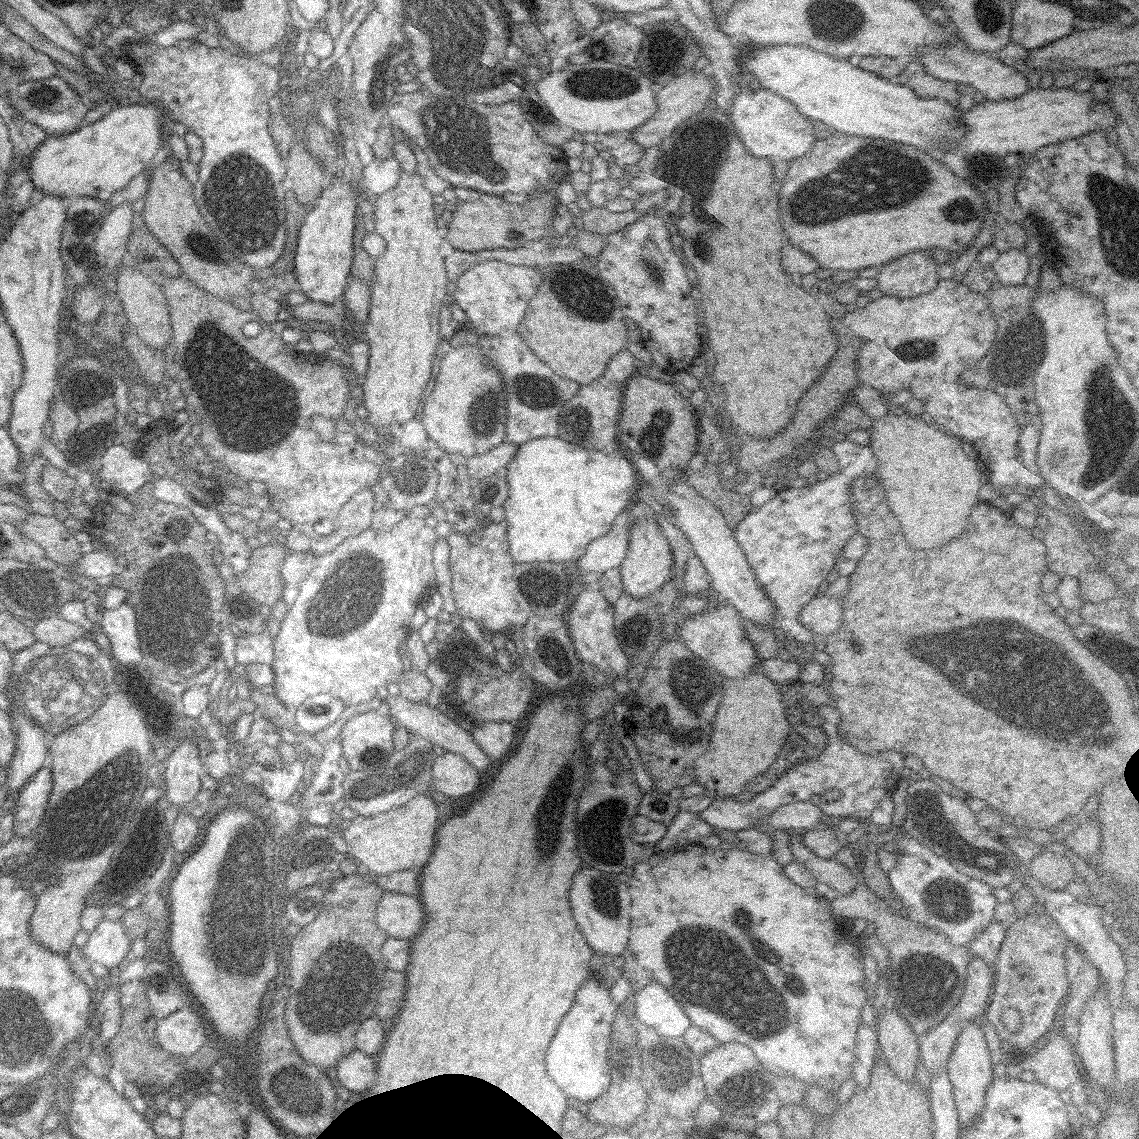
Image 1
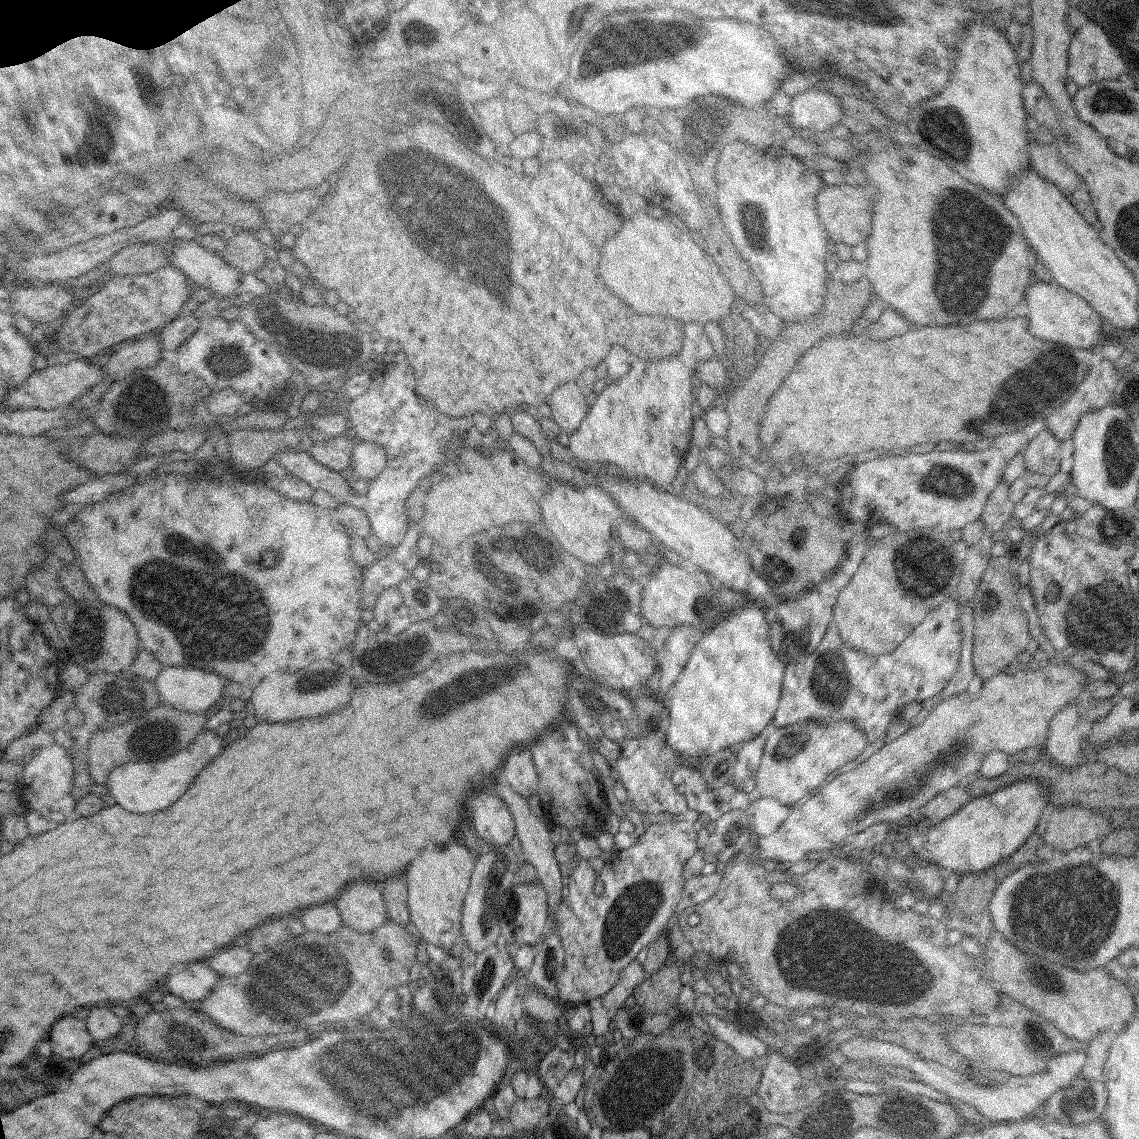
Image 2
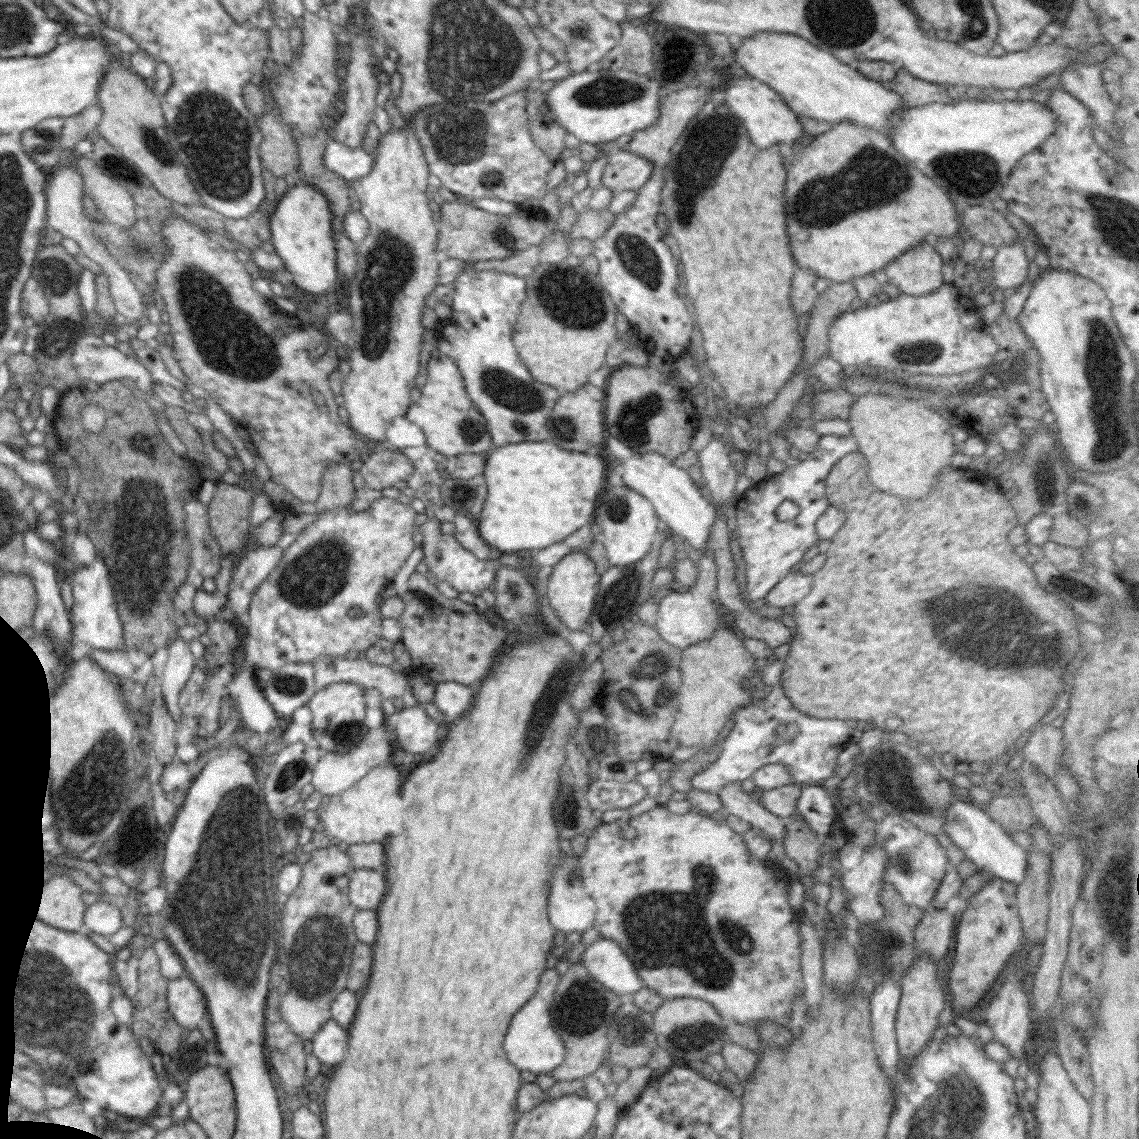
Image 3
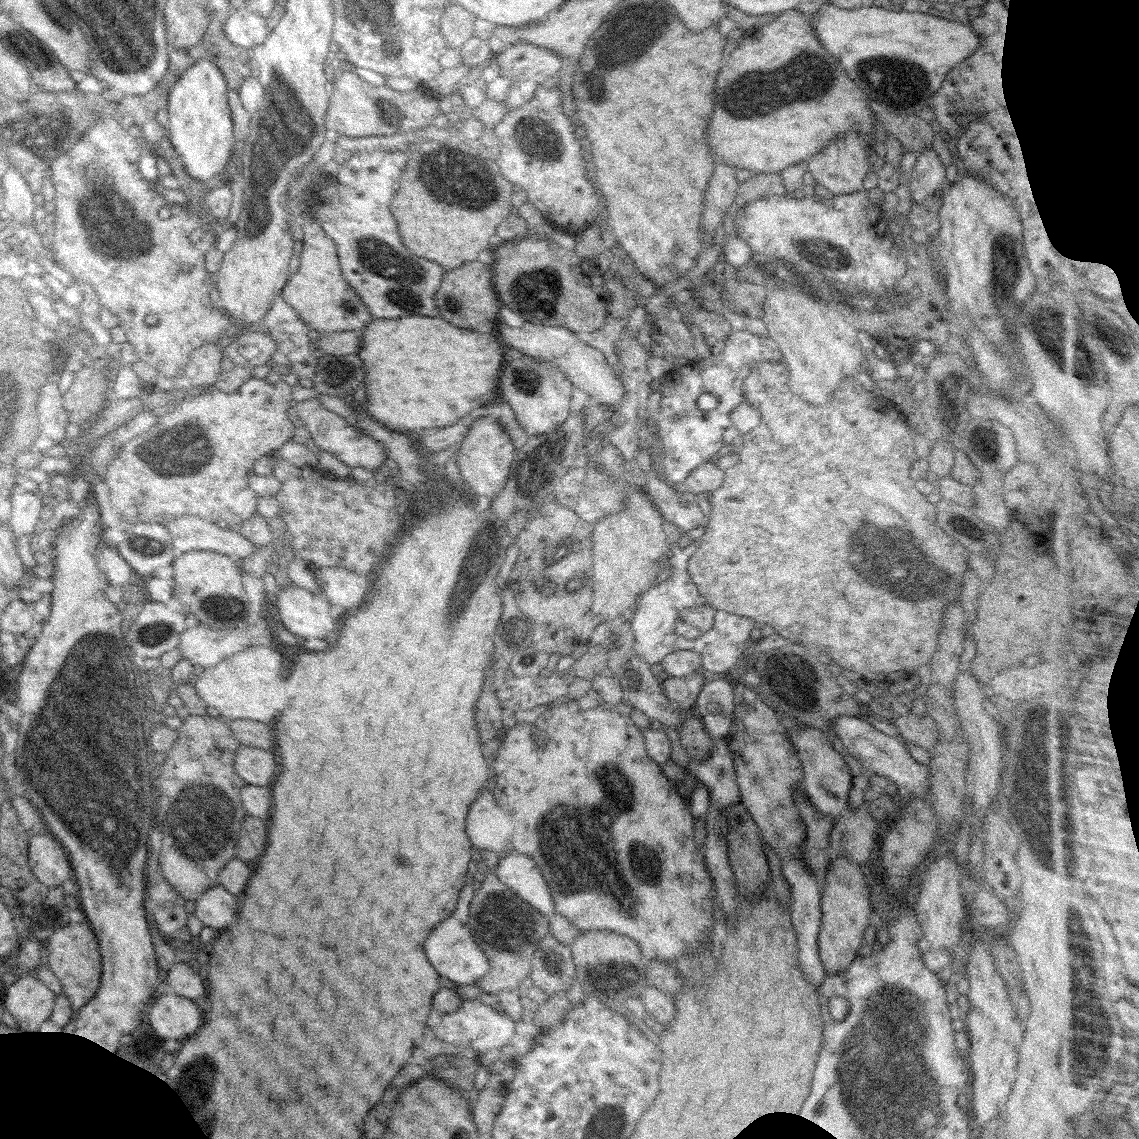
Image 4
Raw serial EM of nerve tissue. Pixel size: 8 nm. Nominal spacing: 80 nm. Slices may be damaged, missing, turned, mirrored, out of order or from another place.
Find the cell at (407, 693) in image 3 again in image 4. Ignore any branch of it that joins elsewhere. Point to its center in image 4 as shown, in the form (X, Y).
(192, 534)

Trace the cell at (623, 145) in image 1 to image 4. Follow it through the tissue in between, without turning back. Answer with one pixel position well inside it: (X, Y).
(523, 62)

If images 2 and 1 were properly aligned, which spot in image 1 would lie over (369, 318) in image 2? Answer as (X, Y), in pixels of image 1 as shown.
(948, 780)

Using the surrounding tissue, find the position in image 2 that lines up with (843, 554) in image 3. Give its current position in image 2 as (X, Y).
(584, 354)

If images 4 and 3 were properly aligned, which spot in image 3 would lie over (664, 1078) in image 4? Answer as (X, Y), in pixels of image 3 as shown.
(742, 1123)

